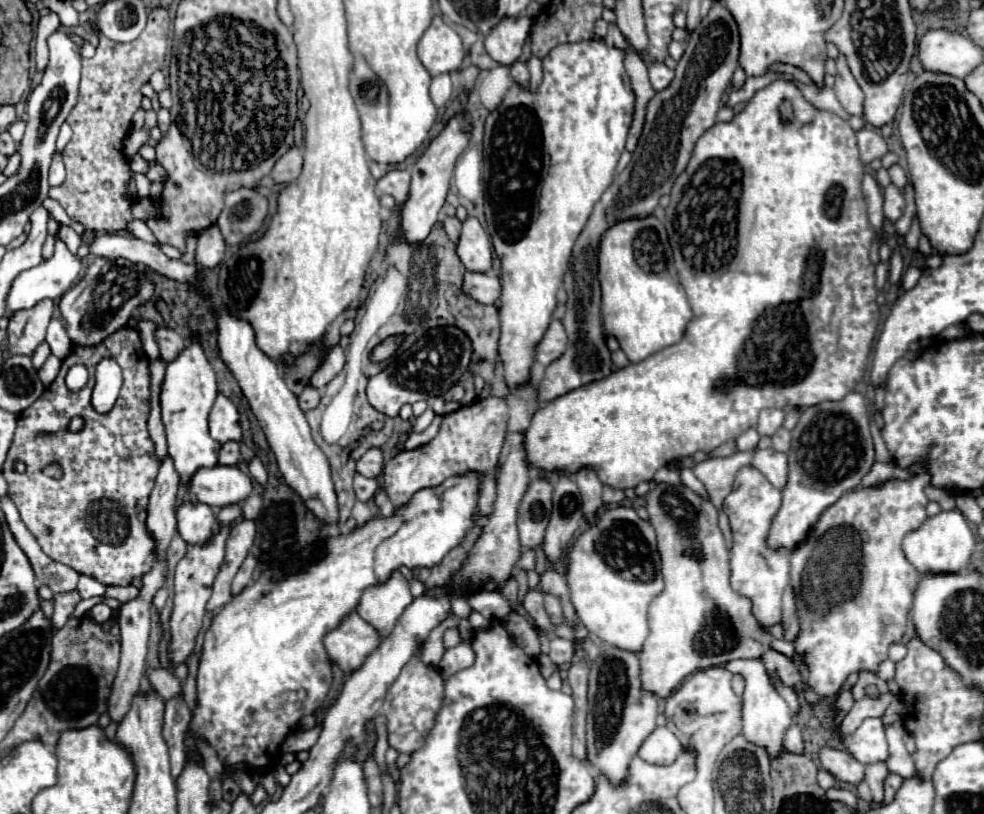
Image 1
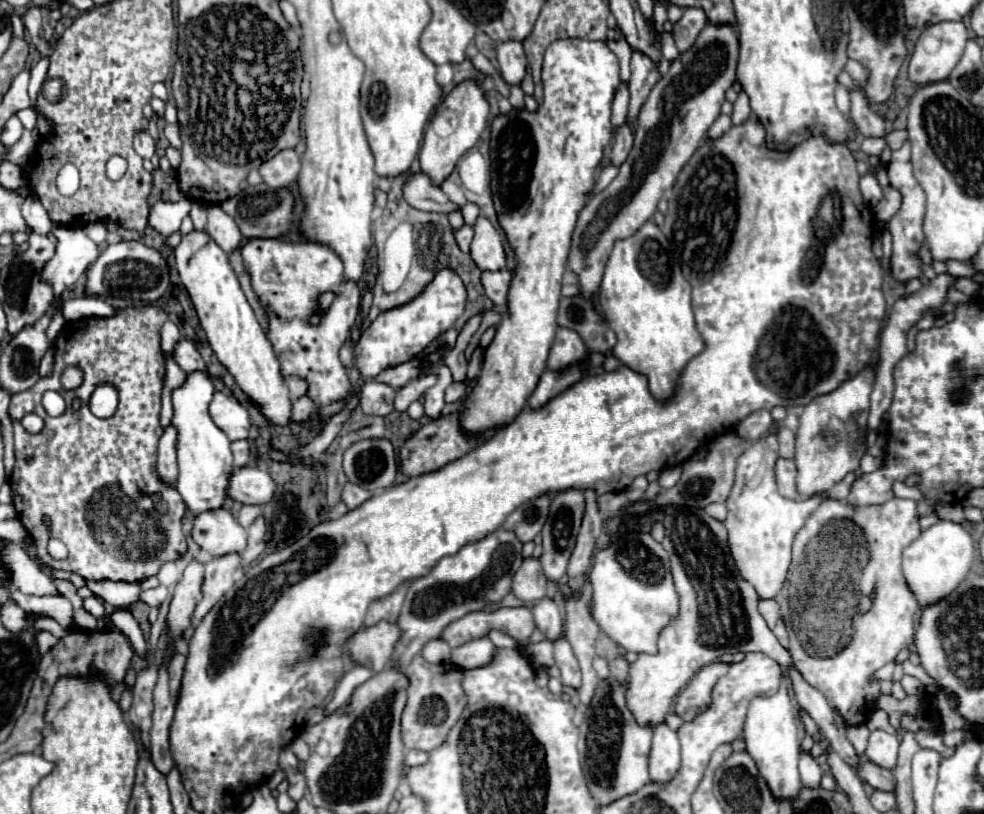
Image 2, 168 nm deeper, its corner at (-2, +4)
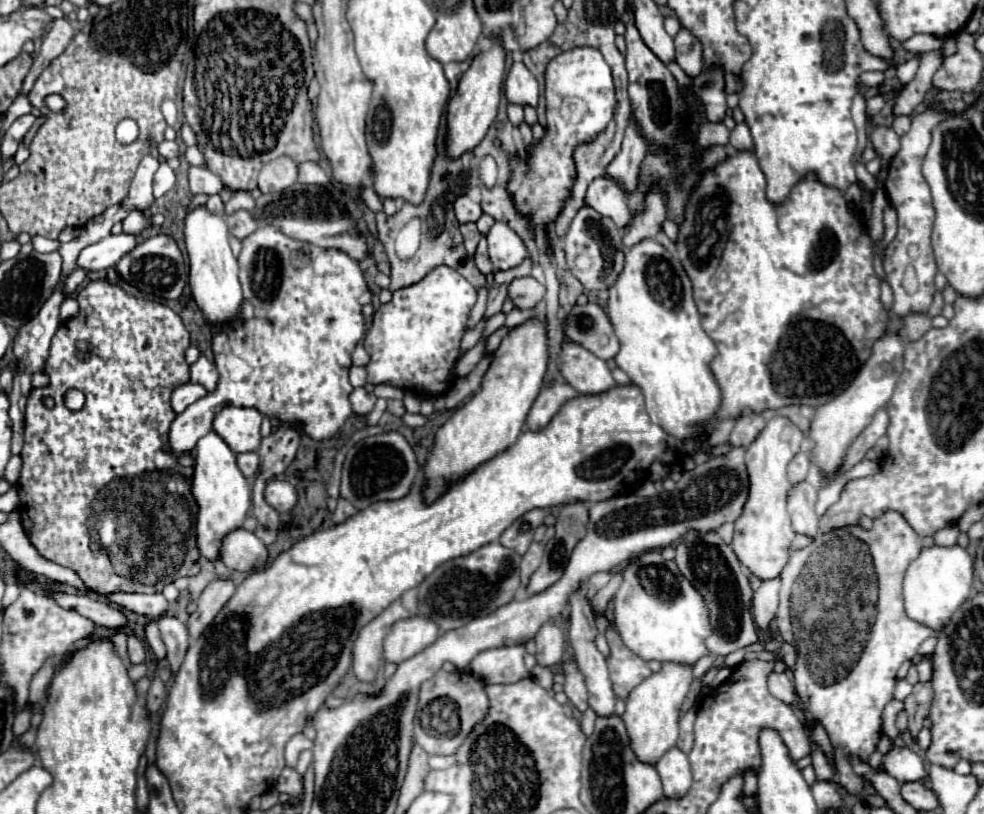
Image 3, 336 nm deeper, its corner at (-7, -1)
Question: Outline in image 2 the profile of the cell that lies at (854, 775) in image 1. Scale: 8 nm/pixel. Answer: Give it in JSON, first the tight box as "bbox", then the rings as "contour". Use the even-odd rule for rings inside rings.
{"bbox":[855,761,895,793],"contour":[[[863,761],[855,773],[859,775],[859,779],[867,785],[871,785],[873,789],[889,789],[889,793],[895,793],[895,781],[893,781],[893,773],[887,769],[881,769],[879,765],[871,763],[871,761]]]}

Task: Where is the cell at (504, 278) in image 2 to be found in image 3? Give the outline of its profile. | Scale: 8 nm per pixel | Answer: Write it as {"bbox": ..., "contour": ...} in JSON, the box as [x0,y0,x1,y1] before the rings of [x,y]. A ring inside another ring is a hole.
{"bbox":[508,276,546,310],"contour":[[[532,276],[514,278],[510,282],[510,286],[508,286],[508,298],[520,310],[532,310],[532,308],[536,308],[542,302],[544,292],[546,292],[546,288],[538,280],[534,280]]]}

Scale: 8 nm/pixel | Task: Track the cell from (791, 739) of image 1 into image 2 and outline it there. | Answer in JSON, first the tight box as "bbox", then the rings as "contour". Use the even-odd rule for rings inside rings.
{"bbox":[799,753,823,789],"contour":[[[801,753],[799,757],[799,771],[801,771],[801,781],[809,789],[817,789],[821,785],[823,771],[817,765],[817,761],[809,753]]]}

